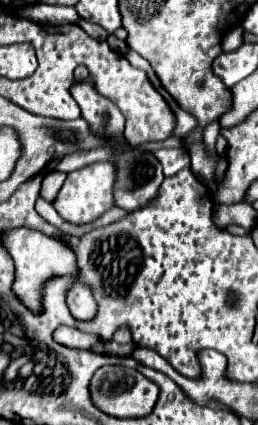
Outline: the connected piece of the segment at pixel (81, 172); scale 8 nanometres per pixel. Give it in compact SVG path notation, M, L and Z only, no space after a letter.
M97 161L97 163L85 165L83 169L77 169L67 175L57 199L53 201L53 207L69 223L75 223L75 225L91 223L97 217L101 217L105 211L115 207L113 185L115 185L115 161Z

